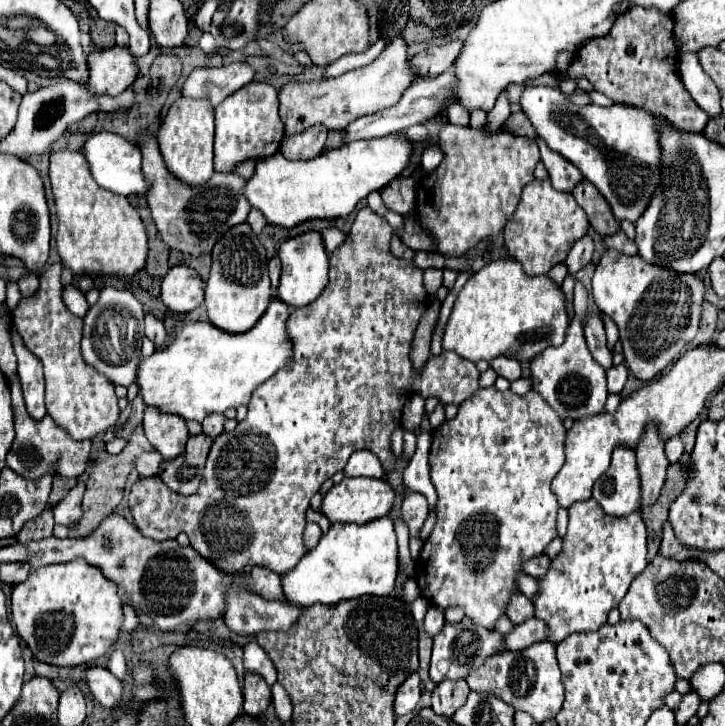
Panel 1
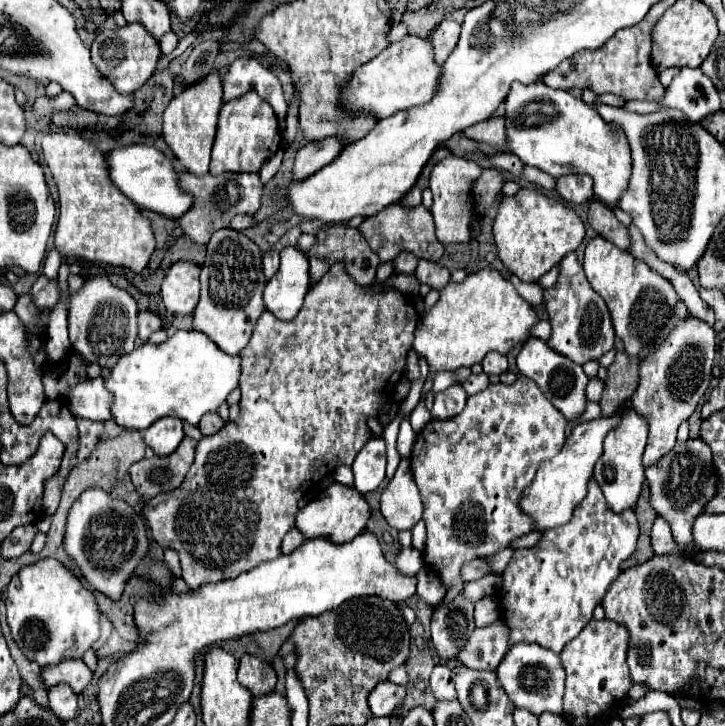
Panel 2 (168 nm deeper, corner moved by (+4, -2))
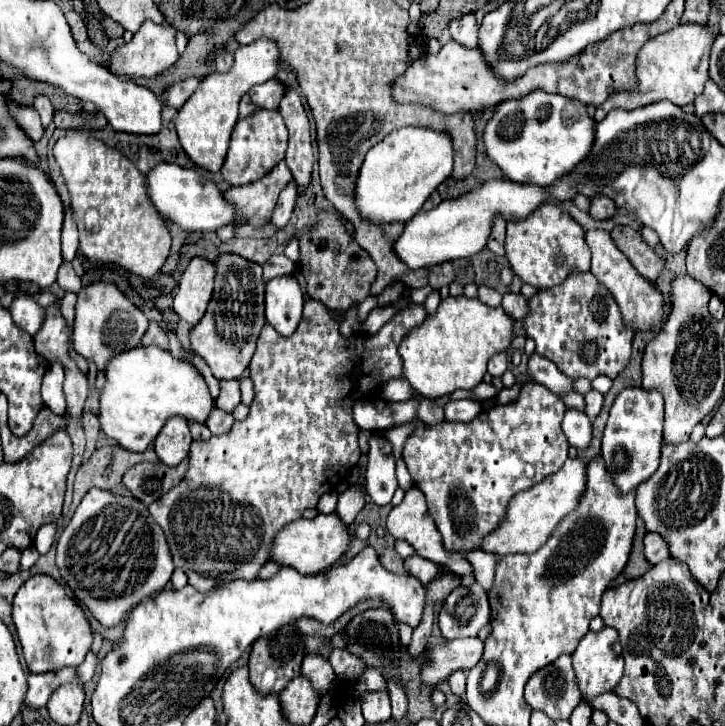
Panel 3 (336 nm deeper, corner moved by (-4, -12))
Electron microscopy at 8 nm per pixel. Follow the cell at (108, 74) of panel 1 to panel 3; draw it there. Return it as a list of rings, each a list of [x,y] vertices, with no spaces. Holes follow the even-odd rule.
[[[146,20],[140,26],[140,30],[132,36],[130,42],[118,46],[110,54],[106,64],[114,76],[120,76],[124,80],[152,80],[152,78],[164,74],[178,60],[174,38],[176,38],[176,30],[170,24],[154,24],[154,22]]]

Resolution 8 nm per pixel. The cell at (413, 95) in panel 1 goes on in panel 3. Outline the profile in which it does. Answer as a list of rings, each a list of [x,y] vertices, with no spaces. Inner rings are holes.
[[[290,180],[286,184],[286,188],[280,192],[280,198],[278,198],[278,204],[276,204],[276,210],[274,210],[274,216],[272,216],[272,224],[282,228],[288,224],[294,208],[296,208],[296,198],[298,198],[298,186],[296,186],[296,180]]]

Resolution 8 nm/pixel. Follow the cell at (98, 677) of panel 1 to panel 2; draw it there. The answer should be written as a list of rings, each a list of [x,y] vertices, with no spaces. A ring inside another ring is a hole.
[[[66,660],[66,662],[58,662],[58,666],[42,668],[40,680],[44,688],[50,688],[58,682],[68,682],[76,692],[82,692],[90,684],[92,672],[82,660]]]

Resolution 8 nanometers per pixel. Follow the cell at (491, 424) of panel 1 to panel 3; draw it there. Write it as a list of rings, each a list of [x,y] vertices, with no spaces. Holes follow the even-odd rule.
[[[526,382],[514,402],[496,404],[482,410],[472,422],[440,422],[436,426],[420,426],[408,438],[402,458],[410,470],[414,484],[424,492],[428,512],[442,536],[444,550],[448,554],[468,556],[478,550],[482,540],[496,530],[496,526],[506,518],[510,500],[522,492],[554,474],[568,458],[568,440],[562,432],[562,418],[566,404],[554,396],[548,388],[538,382]]]

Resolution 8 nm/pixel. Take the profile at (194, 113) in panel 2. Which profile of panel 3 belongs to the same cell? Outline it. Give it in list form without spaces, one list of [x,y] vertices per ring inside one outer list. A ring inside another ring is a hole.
[[[258,40],[256,44],[240,46],[234,54],[234,68],[226,74],[214,72],[202,80],[198,90],[190,96],[190,100],[180,108],[176,118],[176,132],[180,138],[180,144],[184,152],[190,156],[190,160],[208,170],[218,172],[224,164],[224,156],[228,150],[230,132],[238,120],[238,102],[244,92],[248,92],[248,86],[262,84],[270,80],[278,70],[278,48],[274,42]]]

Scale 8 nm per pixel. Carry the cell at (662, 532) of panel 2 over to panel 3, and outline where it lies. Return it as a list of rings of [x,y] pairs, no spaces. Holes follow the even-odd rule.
[[[648,532],[644,536],[644,556],[652,564],[658,564],[658,562],[670,558],[670,550],[668,550],[666,540],[656,532]]]

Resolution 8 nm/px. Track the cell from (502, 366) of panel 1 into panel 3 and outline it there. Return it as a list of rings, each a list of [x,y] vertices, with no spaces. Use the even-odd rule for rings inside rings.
[[[498,354],[498,356],[492,356],[490,358],[490,364],[488,364],[488,372],[492,374],[492,376],[502,376],[504,372],[506,372],[506,368],[508,368],[508,358],[506,358],[506,354]]]

